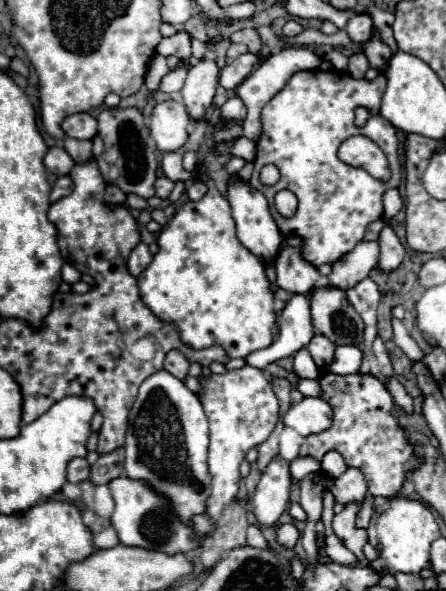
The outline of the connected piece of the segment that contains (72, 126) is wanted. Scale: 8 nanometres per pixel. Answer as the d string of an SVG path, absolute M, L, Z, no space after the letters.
M73 114L61 122L63 132L75 140L91 140L97 134L97 120L89 114Z

